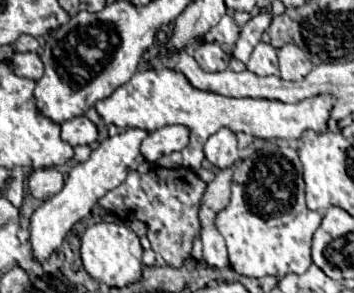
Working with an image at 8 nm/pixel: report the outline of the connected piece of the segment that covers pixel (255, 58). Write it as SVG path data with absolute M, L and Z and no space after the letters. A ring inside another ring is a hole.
M259 43L251 53L247 69L257 75L279 75L277 49L273 49L269 43Z

